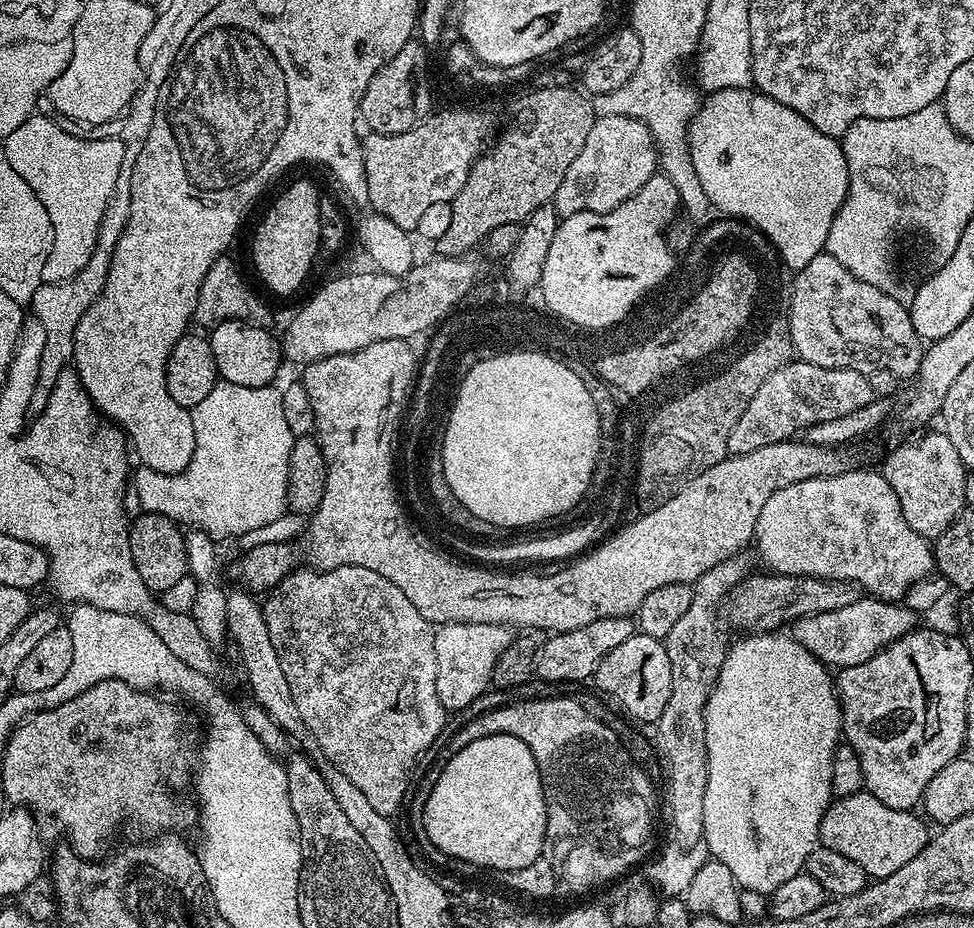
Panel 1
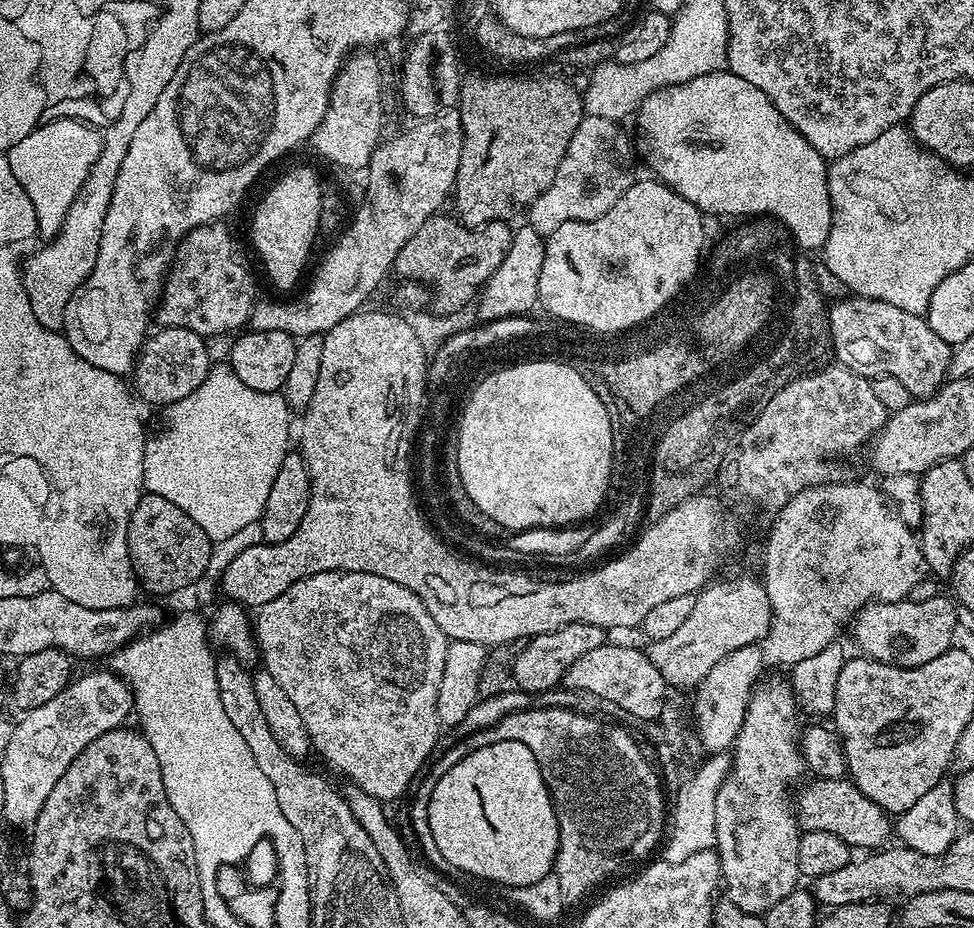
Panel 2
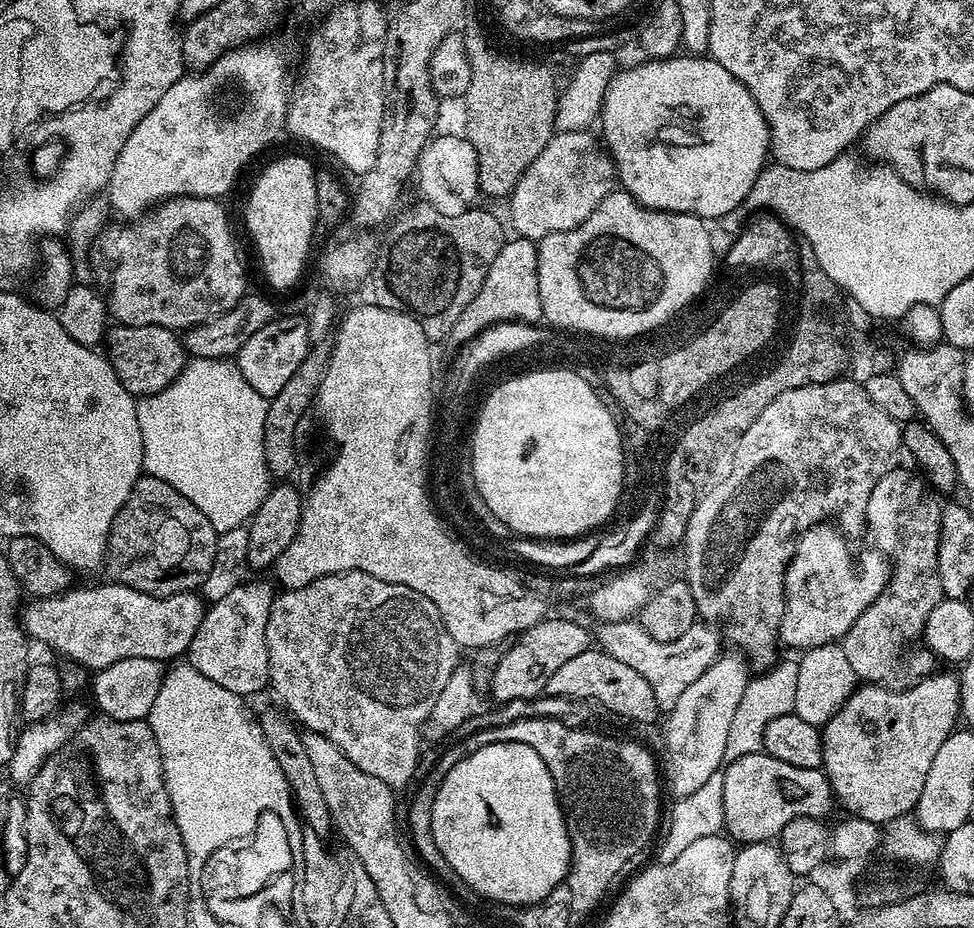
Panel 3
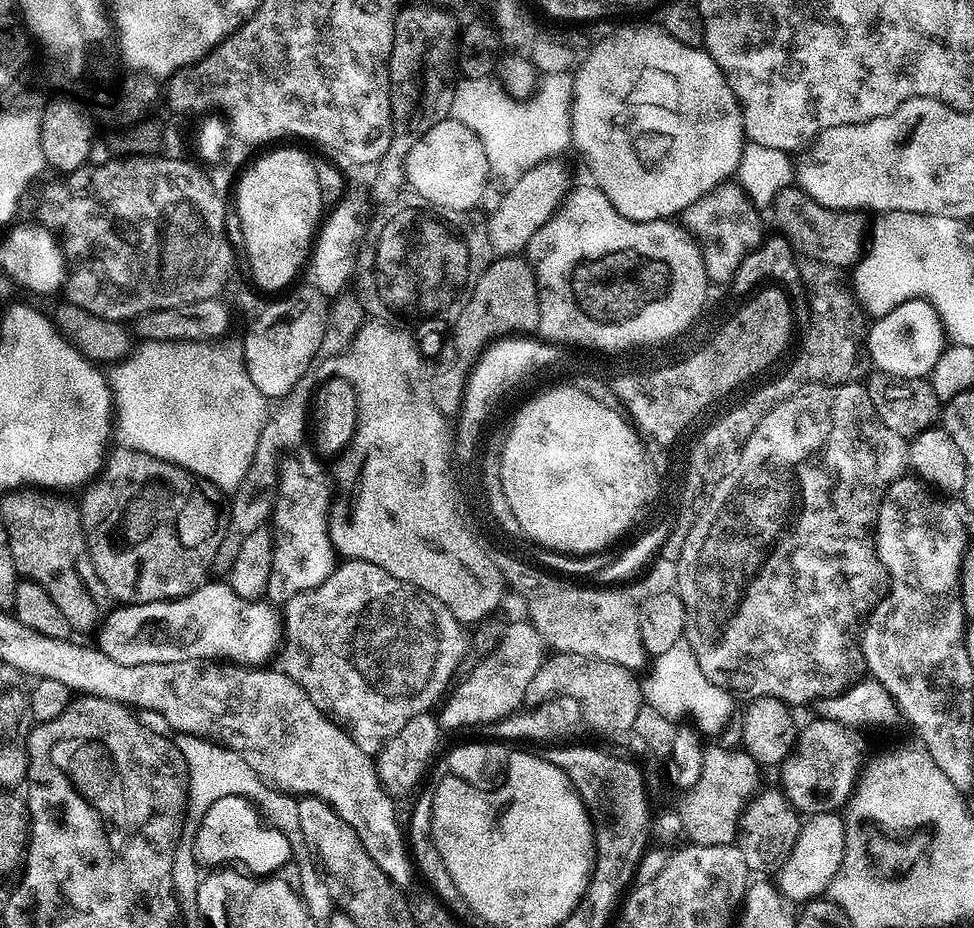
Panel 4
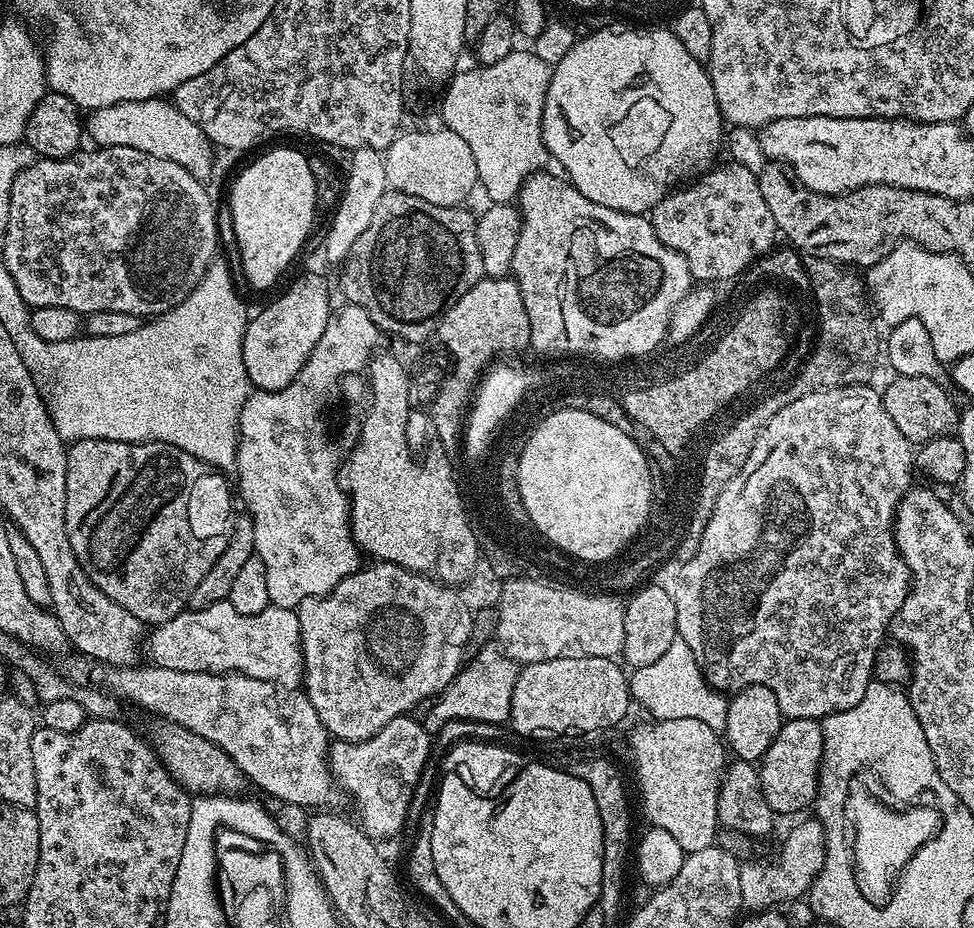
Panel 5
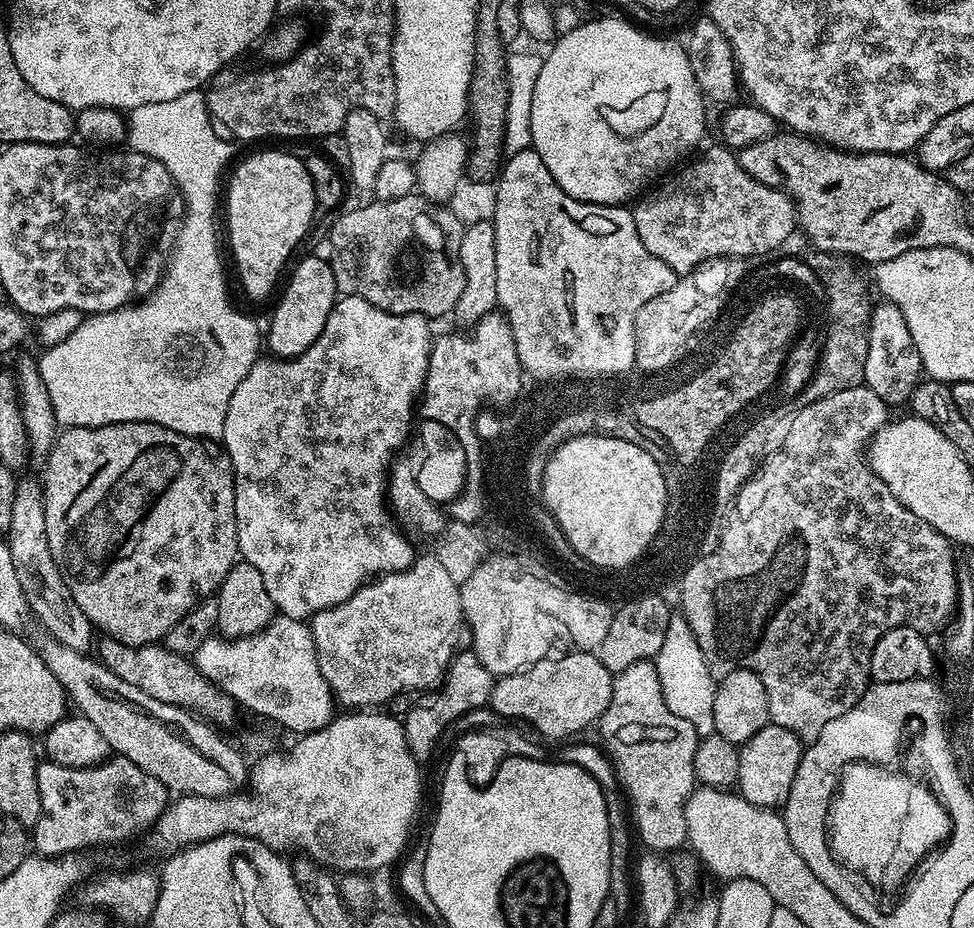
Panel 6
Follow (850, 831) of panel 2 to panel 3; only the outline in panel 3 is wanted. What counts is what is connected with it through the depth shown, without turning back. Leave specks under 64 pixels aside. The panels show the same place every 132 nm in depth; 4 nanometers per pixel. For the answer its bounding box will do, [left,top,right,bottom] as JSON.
[722,750,834,845]

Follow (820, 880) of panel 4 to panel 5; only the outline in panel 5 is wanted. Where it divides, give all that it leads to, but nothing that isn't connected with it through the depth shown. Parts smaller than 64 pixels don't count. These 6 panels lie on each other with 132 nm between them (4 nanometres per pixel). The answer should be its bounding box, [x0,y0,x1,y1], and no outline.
[739,818,825,912]

